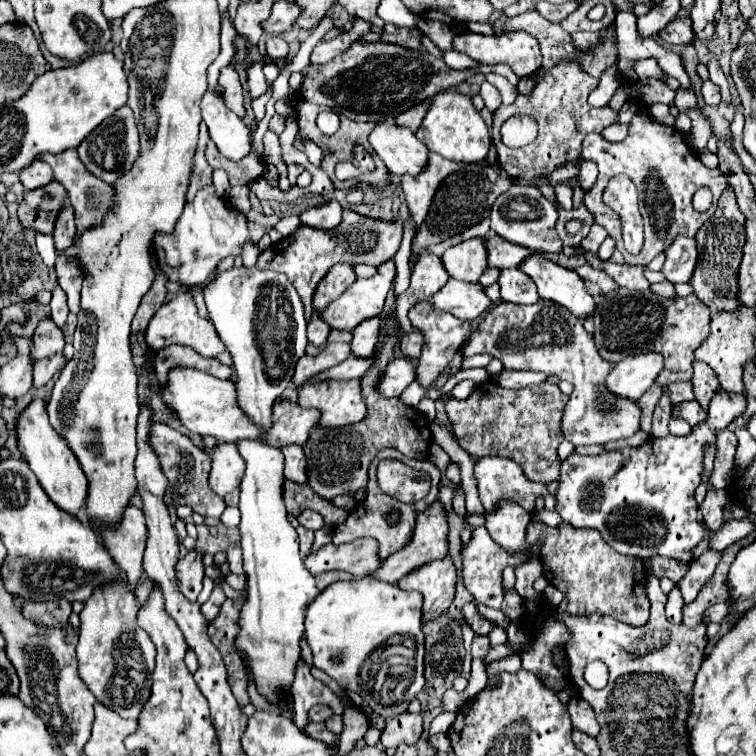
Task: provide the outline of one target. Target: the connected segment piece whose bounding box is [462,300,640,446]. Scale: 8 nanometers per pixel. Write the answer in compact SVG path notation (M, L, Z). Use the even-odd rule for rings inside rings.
M538 300L530 306L520 304L508 304L500 302L482 318L480 326L472 332L468 342L462 348L462 356L474 356L474 354L490 354L498 358L504 368L508 370L538 370L546 374L556 374L560 380L568 380L574 384L574 392L570 394L568 404L564 406L562 416L562 434L568 442L574 446L582 444L606 444L612 440L630 438L634 432L640 430L640 408L632 400L618 400L616 396L610 396L610 392L604 392L604 380L612 368L596 350L592 334L588 334L582 326L582 320L578 316L572 316L568 308L560 308L560 304L552 304L550 300Z

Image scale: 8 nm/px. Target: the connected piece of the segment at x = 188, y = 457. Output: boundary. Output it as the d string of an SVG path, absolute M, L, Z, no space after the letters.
M152 422L150 434L148 434L148 444L158 454L162 472L168 478L168 490L164 494L164 504L168 508L190 506L192 510L196 510L202 516L220 518L220 514L224 512L224 500L208 488L210 456L204 450L200 450L196 444L192 444L192 440L188 436L170 428L164 422Z

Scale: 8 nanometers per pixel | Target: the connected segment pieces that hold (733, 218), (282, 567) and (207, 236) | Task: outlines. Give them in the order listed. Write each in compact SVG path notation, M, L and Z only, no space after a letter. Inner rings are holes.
M728 188L720 196L714 216L710 218L708 224L704 224L698 230L696 242L698 242L698 264L692 274L690 286L694 288L698 300L710 308L712 316L718 312L734 312L742 308L742 302L738 300L738 268L746 236L744 236L744 214L736 204L732 188Z
M262 438L260 440L238 440L236 442L240 456L246 462L246 474L240 484L240 534L242 534L242 552L244 552L244 572L248 576L248 598L240 610L240 632L234 638L234 648L240 654L248 674L252 676L258 692L274 704L282 714L288 712L286 700L292 694L292 682L296 674L296 666L302 658L300 640L304 634L304 612L308 602L312 602L318 594L314 576L304 568L304 560L298 552L298 534L296 528L288 520L288 512L282 498L282 486L284 486L284 456L278 448L268 446Z
M206 186L196 194L194 202L186 204L174 232L168 236L156 236L154 252L160 270L168 280L178 282L182 286L194 286L206 284L218 262L226 256L242 254L242 246L248 242L258 244L250 238L250 228L244 214L232 208L222 198L216 198L214 186Z

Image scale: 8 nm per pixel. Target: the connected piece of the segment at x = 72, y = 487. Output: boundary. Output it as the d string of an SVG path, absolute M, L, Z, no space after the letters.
M34 400L20 416L18 420L18 450L22 458L30 464L32 472L40 480L42 488L50 496L50 500L64 512L78 516L82 506L86 504L86 476L76 462L76 456L68 452L68 446L60 436L56 436L56 430L48 424L48 414L46 414L46 404L42 400Z

